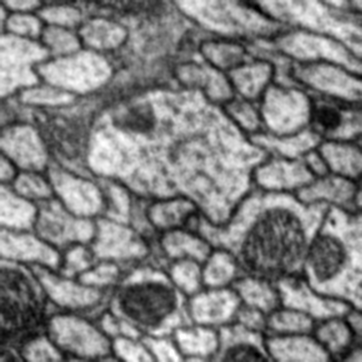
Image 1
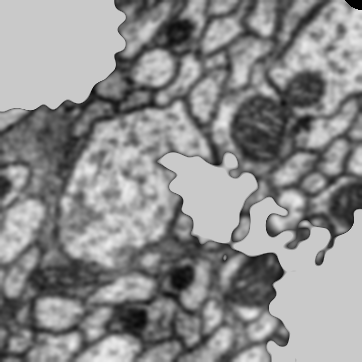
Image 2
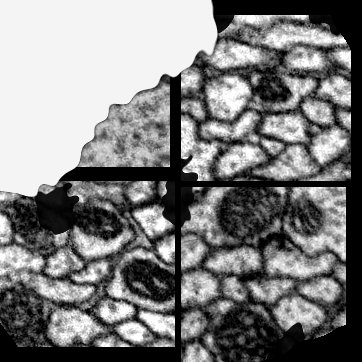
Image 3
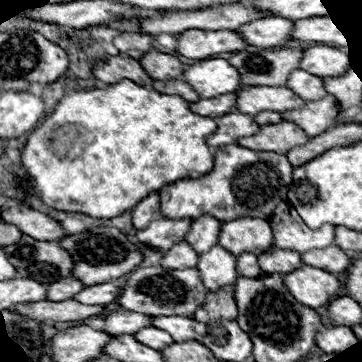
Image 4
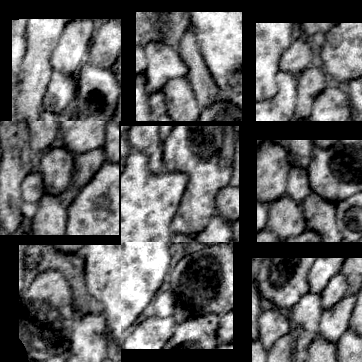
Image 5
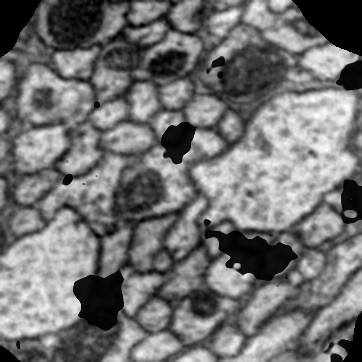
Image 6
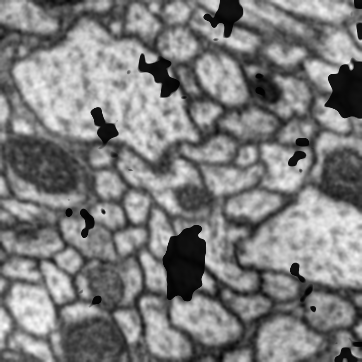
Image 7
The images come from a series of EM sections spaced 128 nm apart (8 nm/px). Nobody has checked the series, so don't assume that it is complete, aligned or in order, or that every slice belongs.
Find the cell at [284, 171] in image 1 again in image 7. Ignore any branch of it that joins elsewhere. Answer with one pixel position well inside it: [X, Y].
[223, 149]

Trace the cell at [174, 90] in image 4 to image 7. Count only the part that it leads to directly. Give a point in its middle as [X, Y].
[186, 77]

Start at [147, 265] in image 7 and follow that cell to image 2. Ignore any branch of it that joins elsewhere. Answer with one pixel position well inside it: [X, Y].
[314, 182]

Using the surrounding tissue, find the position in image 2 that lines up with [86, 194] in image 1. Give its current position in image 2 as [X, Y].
[148, 278]

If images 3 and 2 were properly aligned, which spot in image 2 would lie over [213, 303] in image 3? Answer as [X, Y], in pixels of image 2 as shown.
[296, 213]

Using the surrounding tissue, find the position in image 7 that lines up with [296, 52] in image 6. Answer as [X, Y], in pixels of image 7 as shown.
[11, 145]

